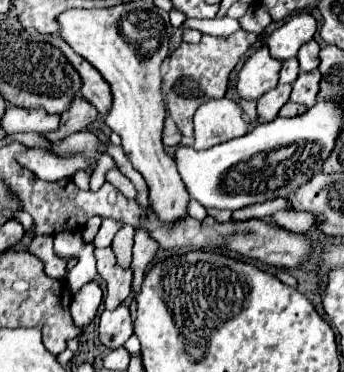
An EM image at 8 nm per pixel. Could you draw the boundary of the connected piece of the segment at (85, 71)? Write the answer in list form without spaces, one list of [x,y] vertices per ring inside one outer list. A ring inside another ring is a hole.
[[[55,36],[49,40],[61,48],[61,52],[69,58],[69,62],[81,74],[81,78],[83,78],[81,92],[83,92],[85,100],[89,100],[99,110],[99,114],[107,114],[109,106],[113,104],[113,94],[109,90],[109,84],[105,84],[105,78],[101,78],[101,74],[97,74],[97,70],[93,70],[93,66],[89,66],[89,62],[85,62],[85,58],[75,54],[73,48],[69,48],[69,44],[63,38]]]

